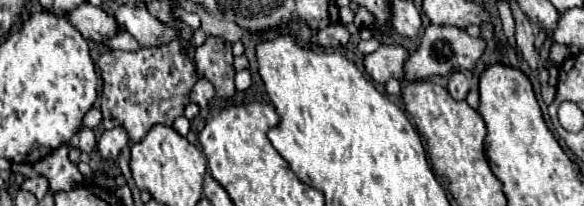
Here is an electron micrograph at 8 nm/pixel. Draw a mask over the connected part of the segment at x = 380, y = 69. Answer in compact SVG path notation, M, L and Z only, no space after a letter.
M382 43L378 51L364 57L366 73L380 85L384 85L390 77L402 79L402 65L408 59L408 51L404 47Z

